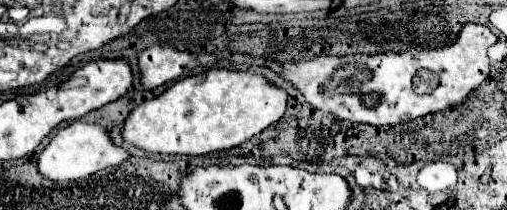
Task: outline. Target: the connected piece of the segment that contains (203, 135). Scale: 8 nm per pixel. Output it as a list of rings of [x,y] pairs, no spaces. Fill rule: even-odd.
[[[212,69],[206,73],[190,75],[186,79],[176,81],[170,89],[162,95],[144,101],[140,107],[132,109],[130,115],[124,119],[120,129],[122,139],[146,153],[160,153],[160,155],[206,155],[222,149],[232,149],[242,145],[244,141],[252,139],[268,125],[276,123],[286,109],[286,91],[270,85],[264,77],[254,73],[242,71],[224,71]]]

